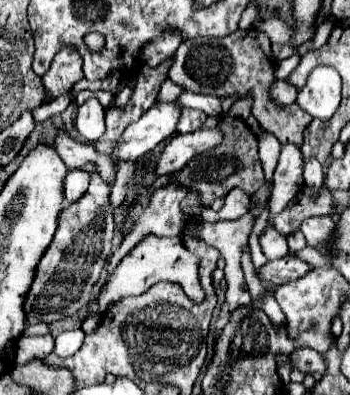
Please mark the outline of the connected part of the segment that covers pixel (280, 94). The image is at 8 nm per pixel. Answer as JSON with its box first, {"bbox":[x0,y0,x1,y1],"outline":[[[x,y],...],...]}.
{"bbox":[268,81,298,105],"outline":[[[276,81],[268,89],[270,99],[274,99],[274,103],[278,103],[278,105],[290,105],[290,103],[294,103],[296,101],[296,93],[298,93],[298,89],[290,87],[286,81]]]}

